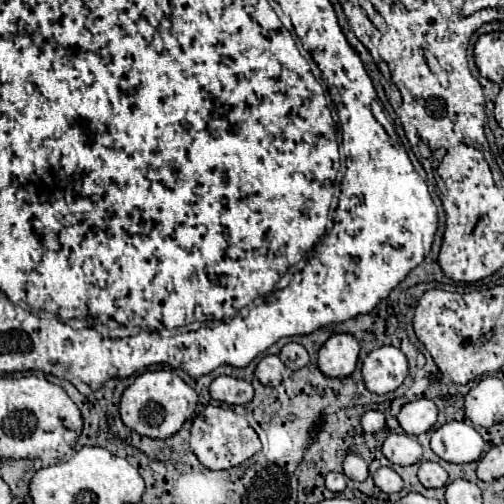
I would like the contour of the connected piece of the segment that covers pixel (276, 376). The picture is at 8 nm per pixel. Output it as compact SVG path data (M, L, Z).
M266 355L266 357L258 363L254 375L258 377L258 381L260 381L262 385L272 385L272 387L276 387L276 385L280 385L282 379L288 375L288 369L286 369L286 365L278 359L278 355Z

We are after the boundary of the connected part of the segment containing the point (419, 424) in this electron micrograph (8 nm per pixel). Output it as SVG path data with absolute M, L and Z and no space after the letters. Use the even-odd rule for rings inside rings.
M420 397L402 407L398 415L398 423L408 435L422 435L434 427L436 417L438 417L438 409L434 401Z

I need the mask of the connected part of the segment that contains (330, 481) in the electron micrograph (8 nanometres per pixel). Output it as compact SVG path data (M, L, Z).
M328 473L326 475L326 489L334 491L334 493L342 493L346 489L346 475L344 473Z

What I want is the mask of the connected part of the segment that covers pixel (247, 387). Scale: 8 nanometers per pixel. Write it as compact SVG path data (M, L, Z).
M220 375L210 383L210 395L216 401L228 403L228 405L246 405L254 397L254 389L248 381Z

